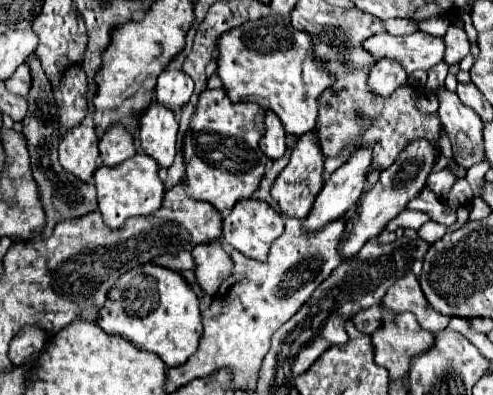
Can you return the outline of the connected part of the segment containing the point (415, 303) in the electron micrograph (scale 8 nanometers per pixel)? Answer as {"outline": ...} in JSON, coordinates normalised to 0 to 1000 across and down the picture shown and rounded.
{"outline":[[[830,686],[826,696],[809,701],[781,742],[781,752],[773,757],[773,772],[781,782],[789,782],[797,797],[809,792],[838,792],[850,813],[850,823],[874,843],[895,838],[899,828],[907,828],[911,803],[882,792],[882,782],[874,782],[874,772],[866,767],[846,701]]]}

